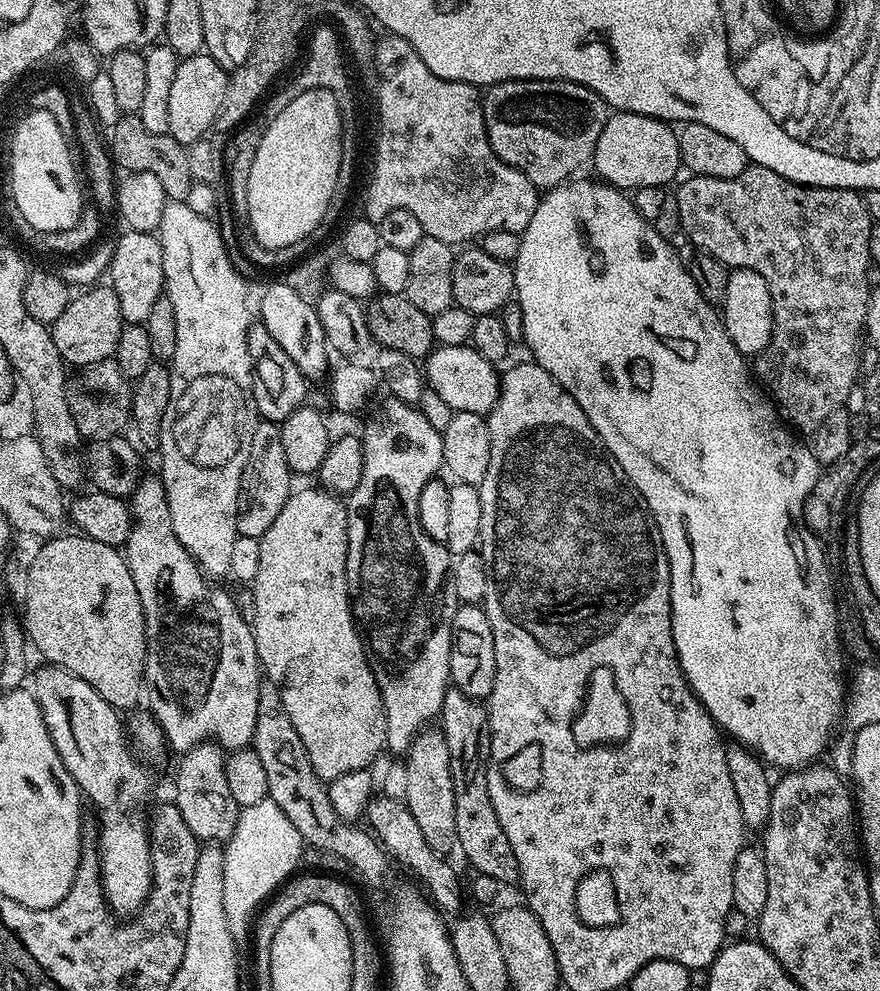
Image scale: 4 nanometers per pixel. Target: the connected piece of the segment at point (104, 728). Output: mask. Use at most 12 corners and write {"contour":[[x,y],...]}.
{"contour":[[49,664],[33,675],[58,758],[100,819],[104,900],[152,889],[156,780],[117,709]]}

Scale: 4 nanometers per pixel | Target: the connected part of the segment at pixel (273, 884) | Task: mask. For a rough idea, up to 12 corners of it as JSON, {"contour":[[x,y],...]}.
{"contour":[[273,800],[240,808],[222,851],[238,946],[306,845]]}

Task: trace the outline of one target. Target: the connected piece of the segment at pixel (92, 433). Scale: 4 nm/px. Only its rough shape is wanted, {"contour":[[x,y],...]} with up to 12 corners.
{"contour":[[115,359],[69,379],[80,436],[119,435],[131,421],[130,382]]}

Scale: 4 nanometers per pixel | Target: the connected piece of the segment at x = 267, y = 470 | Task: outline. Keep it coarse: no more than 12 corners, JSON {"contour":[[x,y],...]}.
{"contour":[[261,420],[242,470],[236,531],[270,530],[294,491],[280,424]]}

